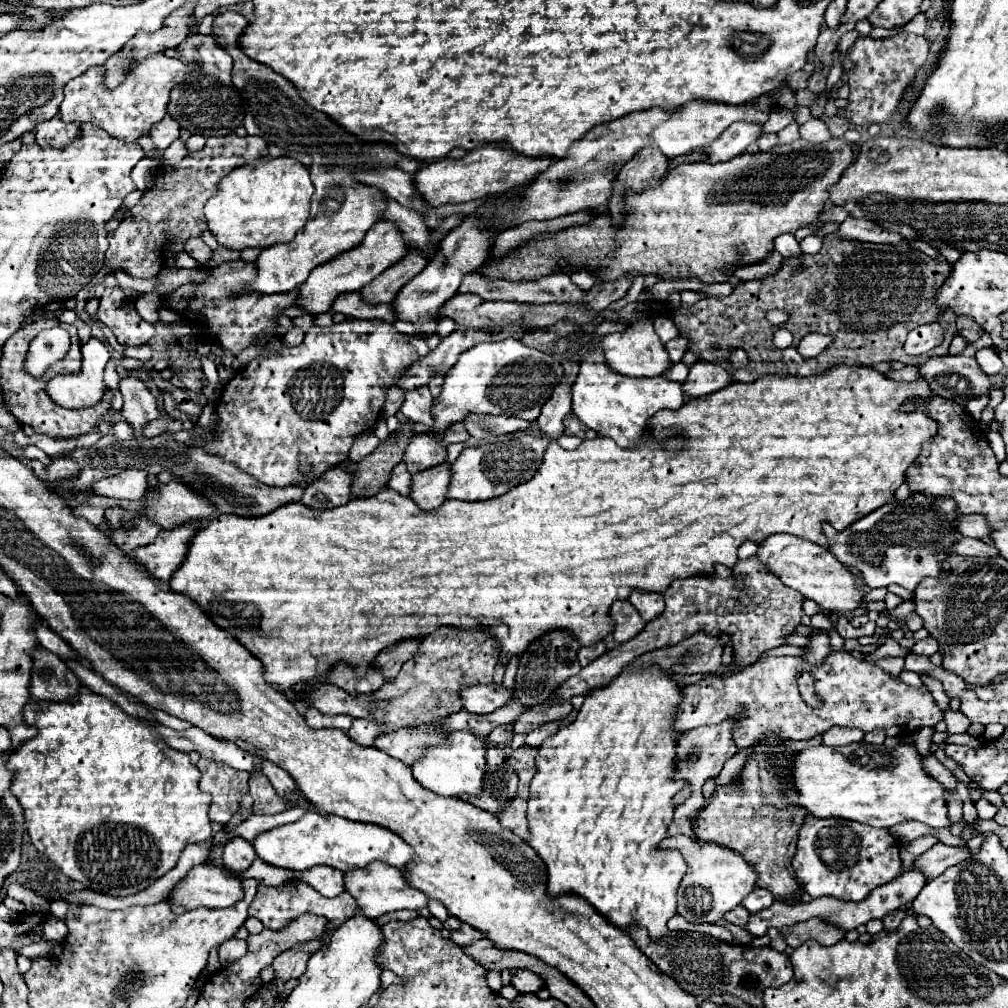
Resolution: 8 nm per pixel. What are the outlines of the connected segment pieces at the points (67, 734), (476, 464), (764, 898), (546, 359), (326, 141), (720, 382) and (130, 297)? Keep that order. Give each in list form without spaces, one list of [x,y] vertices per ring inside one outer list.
[[[86,685],[80,687],[78,697],[76,699],[68,699],[62,703],[52,703],[52,701],[28,701],[24,705],[24,721],[28,725],[34,725],[38,729],[38,735],[26,743],[22,743],[8,759],[8,769],[16,771],[16,779],[12,783],[12,793],[14,797],[22,803],[24,807],[24,823],[26,823],[26,831],[30,835],[32,845],[44,853],[50,861],[54,861],[62,873],[70,879],[80,881],[86,889],[98,891],[98,893],[108,893],[108,895],[134,895],[144,891],[146,887],[150,887],[156,879],[160,879],[162,875],[166,875],[170,869],[176,867],[180,853],[184,851],[186,845],[190,843],[204,843],[210,835],[210,819],[208,819],[208,809],[210,809],[210,795],[204,793],[198,785],[200,781],[200,771],[196,769],[196,765],[190,763],[188,753],[176,751],[168,745],[164,745],[164,741],[160,741],[160,733],[152,731],[152,727],[138,719],[132,717],[128,713],[124,713],[112,699],[106,699],[98,693],[92,693]]]
[[[516,433],[510,439],[498,443],[486,443],[480,447],[466,447],[460,457],[450,465],[450,485],[446,499],[460,501],[486,501],[492,497],[500,497],[508,493],[512,487],[530,481],[530,477],[538,471],[548,441],[538,433]]]
[[[754,889],[752,893],[748,893],[748,897],[744,897],[744,907],[750,911],[750,913],[756,913],[768,905],[772,905],[774,899],[770,899],[770,893],[766,889]]]
[[[504,339],[498,343],[478,343],[464,351],[458,363],[446,373],[442,391],[432,403],[432,429],[412,423],[414,435],[442,437],[450,425],[464,421],[470,413],[510,415],[526,421],[536,421],[542,405],[552,395],[556,383],[562,379],[562,365],[554,355],[520,345],[518,339]]]
[[[234,11],[216,15],[212,25],[212,37],[216,39],[218,47],[226,49],[228,55],[234,59],[232,83],[244,99],[244,127],[248,135],[258,135],[268,141],[272,157],[290,153],[294,157],[308,159],[308,169],[316,191],[312,195],[310,217],[304,229],[296,233],[296,239],[292,243],[280,243],[270,249],[262,249],[254,263],[256,279],[252,281],[252,285],[246,285],[240,293],[288,293],[300,287],[314,267],[360,245],[366,231],[380,219],[380,211],[386,207],[386,203],[382,191],[352,179],[354,169],[394,167],[394,161],[400,157],[400,153],[394,149],[394,145],[362,143],[354,135],[350,137],[348,133],[344,133],[342,127],[330,121],[330,117],[306,105],[306,101],[298,95],[292,83],[288,83],[282,75],[274,73],[262,63],[248,59],[236,43],[246,25],[248,19]]]
[[[696,361],[690,367],[690,375],[686,383],[682,383],[682,389],[690,397],[702,397],[714,391],[724,389],[730,385],[734,379],[728,375],[728,371],[716,363],[706,363],[706,361]]]
[[[108,287],[94,315],[116,335],[120,345],[144,345],[154,335],[154,325],[146,323],[134,309],[134,297],[138,297],[138,291]]]

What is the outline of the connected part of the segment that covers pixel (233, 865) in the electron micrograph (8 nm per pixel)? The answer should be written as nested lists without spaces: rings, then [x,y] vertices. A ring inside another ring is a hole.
[[[236,837],[224,845],[222,863],[234,875],[244,873],[254,863],[254,859],[256,859],[256,855],[252,851],[252,845],[240,837]]]

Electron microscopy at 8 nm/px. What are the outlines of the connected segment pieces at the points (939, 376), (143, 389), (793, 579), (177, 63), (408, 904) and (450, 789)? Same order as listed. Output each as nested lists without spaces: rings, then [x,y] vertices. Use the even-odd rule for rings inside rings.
[[[984,333],[978,341],[970,343],[970,345],[968,345],[960,355],[956,355],[956,357],[952,357],[952,355],[946,355],[946,357],[930,357],[926,363],[918,365],[918,373],[920,373],[922,379],[928,381],[930,389],[932,389],[936,395],[942,395],[942,397],[946,397],[946,399],[952,399],[952,401],[956,401],[958,405],[964,407],[966,401],[968,401],[968,397],[980,395],[980,393],[988,393],[988,389],[990,389],[988,375],[984,375],[984,373],[980,371],[980,367],[976,365],[976,357],[974,357],[978,349],[990,347],[990,343],[992,343],[992,339]],[[962,395],[968,395],[968,397],[962,399]]]
[[[134,375],[120,381],[120,391],[124,395],[124,407],[120,415],[132,427],[134,437],[142,437],[144,425],[160,417],[156,399],[140,379],[134,379]]]
[[[788,533],[772,535],[758,547],[760,561],[782,579],[784,585],[800,591],[806,599],[816,601],[828,611],[852,611],[862,607],[866,593],[856,585],[854,575],[836,557],[820,545]]]
[[[164,53],[152,55],[152,59],[134,63],[130,67],[132,73],[120,83],[120,89],[106,89],[104,85],[104,65],[94,65],[84,71],[84,75],[70,81],[64,89],[64,101],[60,105],[60,117],[66,123],[84,123],[92,121],[102,127],[110,137],[116,137],[124,143],[136,143],[142,135],[148,135],[150,129],[162,121],[166,115],[166,105],[170,97],[170,89],[184,81],[196,67],[184,65],[180,59],[170,59]],[[152,63],[152,67],[148,67]],[[152,69],[152,71],[148,71]]]
[[[372,861],[372,865],[364,869],[344,873],[344,889],[356,899],[358,909],[368,919],[378,919],[380,915],[386,915],[398,909],[424,909],[428,903],[428,897],[422,891],[412,889],[404,881],[404,875],[398,869],[392,869],[392,865],[384,865],[384,861]]]
[[[468,731],[450,733],[438,747],[428,747],[426,753],[412,765],[414,779],[440,795],[460,797],[464,793],[482,793],[482,779],[484,779],[484,753],[486,743]]]

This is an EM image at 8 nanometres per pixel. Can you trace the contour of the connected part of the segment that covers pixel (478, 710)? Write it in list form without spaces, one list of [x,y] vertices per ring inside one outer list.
[[[472,685],[460,691],[462,707],[474,715],[488,715],[508,703],[510,691],[502,685]]]

